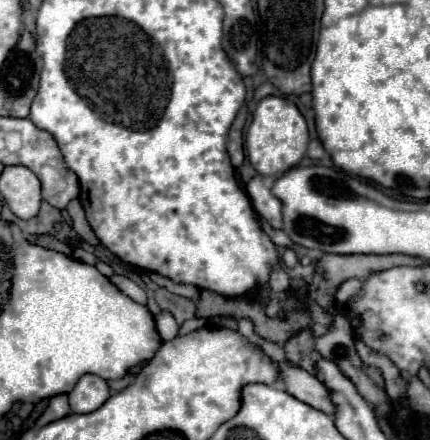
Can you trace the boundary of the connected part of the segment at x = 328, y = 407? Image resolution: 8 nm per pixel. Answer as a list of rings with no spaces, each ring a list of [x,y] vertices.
[[[284,366],[280,368],[284,390],[290,392],[294,398],[310,404],[312,408],[334,416],[336,404],[330,400],[330,390],[312,374],[308,374],[302,368]]]

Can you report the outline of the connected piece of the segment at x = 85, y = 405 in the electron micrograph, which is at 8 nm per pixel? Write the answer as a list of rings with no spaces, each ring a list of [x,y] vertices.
[[[94,374],[82,376],[74,386],[74,390],[68,394],[70,408],[76,414],[88,414],[98,410],[108,400],[108,396],[110,392],[108,392],[106,380]]]

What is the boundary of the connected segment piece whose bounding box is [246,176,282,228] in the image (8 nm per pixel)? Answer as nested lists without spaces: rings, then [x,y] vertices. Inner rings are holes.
[[[254,176],[246,184],[246,194],[254,206],[254,210],[272,226],[272,228],[282,228],[282,202],[274,198],[270,188],[260,180],[262,176]]]

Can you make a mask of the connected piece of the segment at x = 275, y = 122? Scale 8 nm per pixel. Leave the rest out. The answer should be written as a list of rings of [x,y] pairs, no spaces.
[[[266,96],[254,112],[254,120],[245,134],[245,151],[252,168],[262,176],[280,176],[294,168],[306,154],[308,126],[296,104],[280,96]]]

